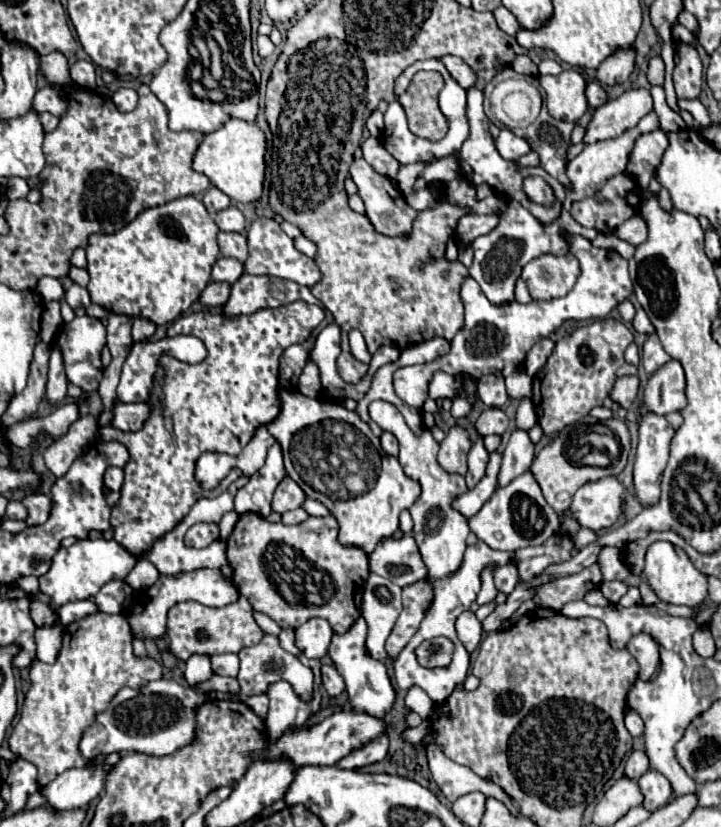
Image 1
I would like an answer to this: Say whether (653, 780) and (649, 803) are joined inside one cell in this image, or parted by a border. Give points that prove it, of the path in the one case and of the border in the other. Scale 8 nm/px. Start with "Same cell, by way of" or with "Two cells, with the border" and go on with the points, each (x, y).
Same cell, by way of (653, 795)

